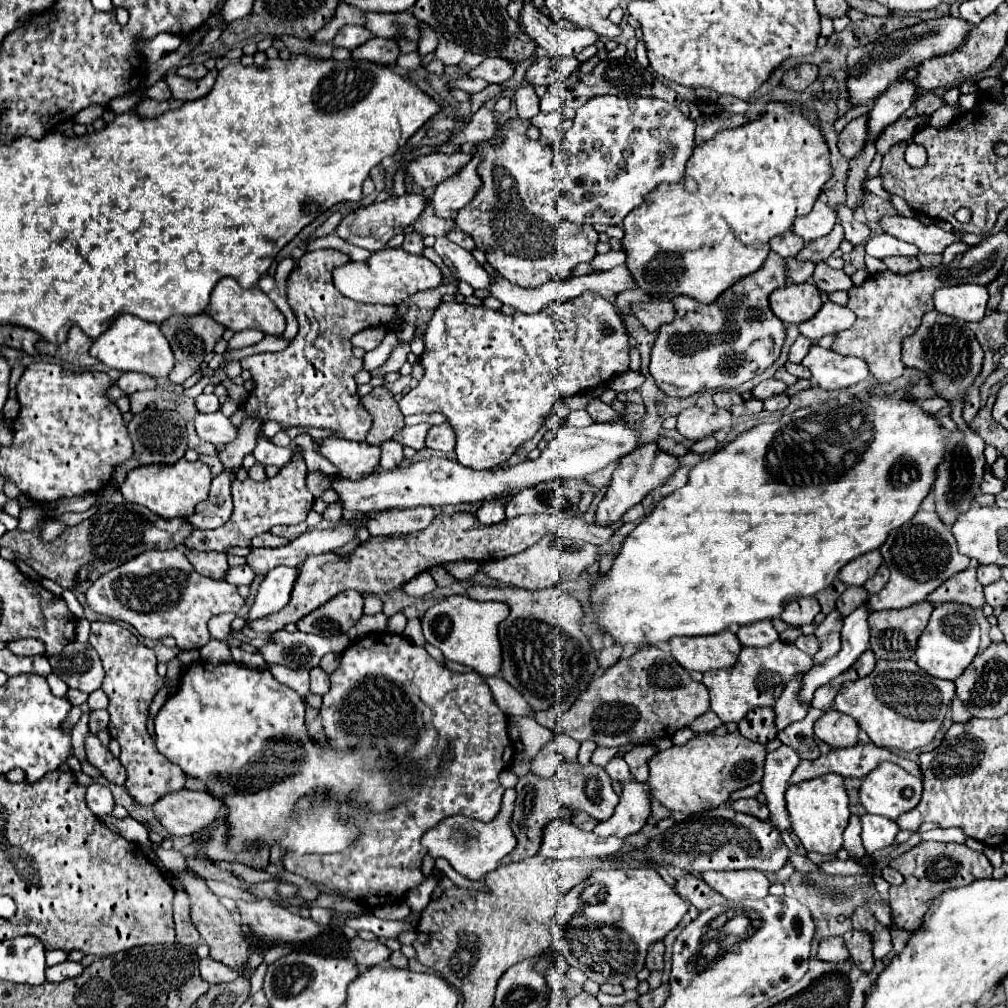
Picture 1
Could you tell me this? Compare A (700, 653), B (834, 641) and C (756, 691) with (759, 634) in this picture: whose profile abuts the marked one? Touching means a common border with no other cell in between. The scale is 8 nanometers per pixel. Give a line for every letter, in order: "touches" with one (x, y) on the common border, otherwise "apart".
A: touches (738, 638)
B: apart
C: touches (760, 646)

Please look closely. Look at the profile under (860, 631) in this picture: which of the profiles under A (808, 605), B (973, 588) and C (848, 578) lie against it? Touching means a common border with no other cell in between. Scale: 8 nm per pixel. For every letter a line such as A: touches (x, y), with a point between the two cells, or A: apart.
A: apart
B: apart
C: apart

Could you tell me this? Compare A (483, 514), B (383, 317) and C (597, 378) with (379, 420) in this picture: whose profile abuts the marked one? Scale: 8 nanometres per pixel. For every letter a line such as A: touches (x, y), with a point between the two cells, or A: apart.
A: apart
B: touches (370, 415)
C: touches (400, 408)

